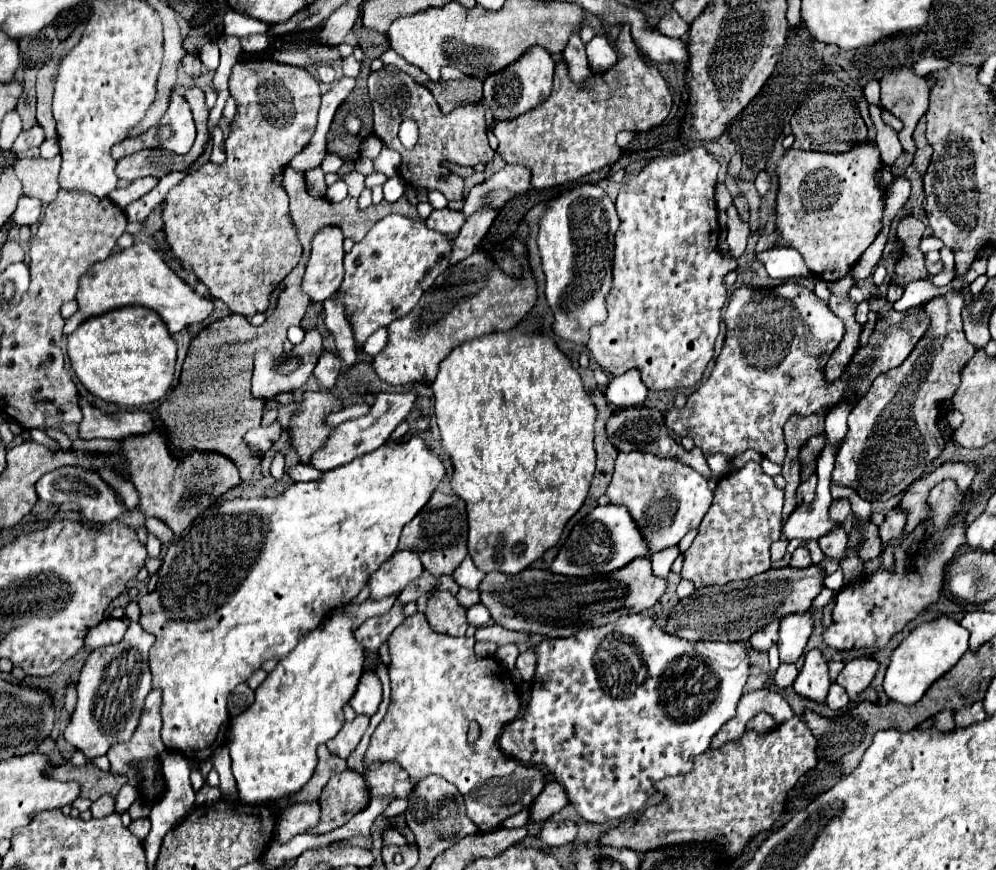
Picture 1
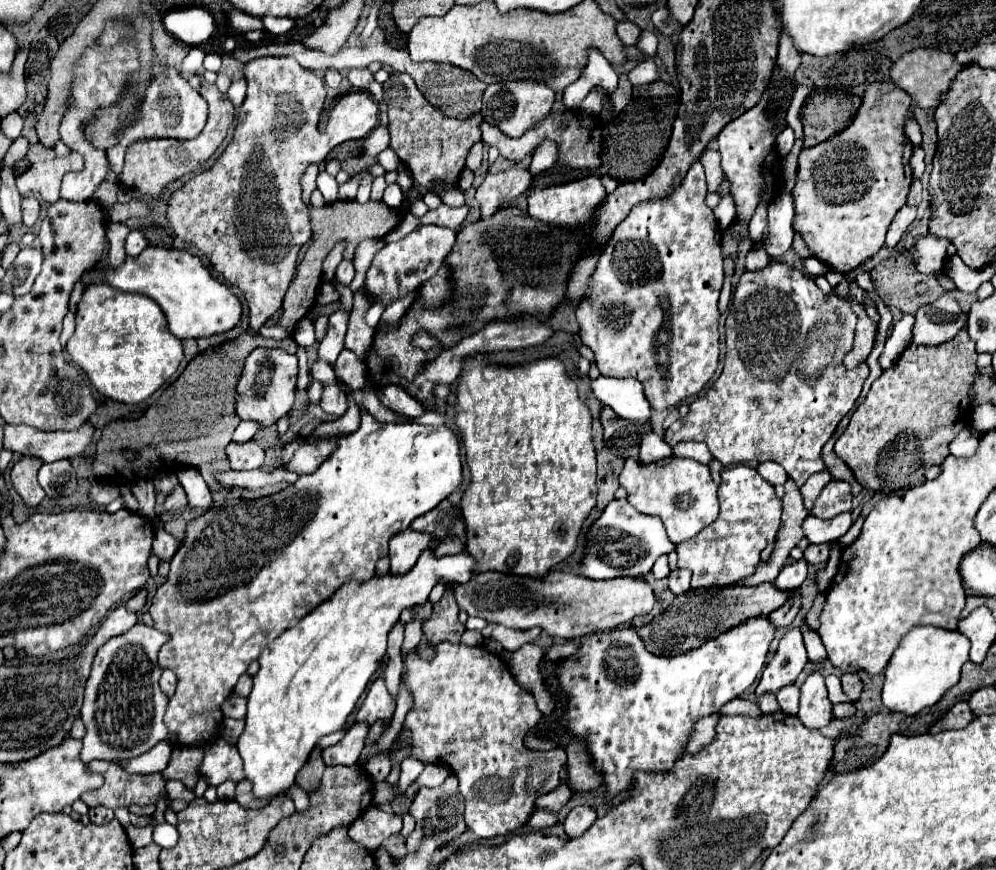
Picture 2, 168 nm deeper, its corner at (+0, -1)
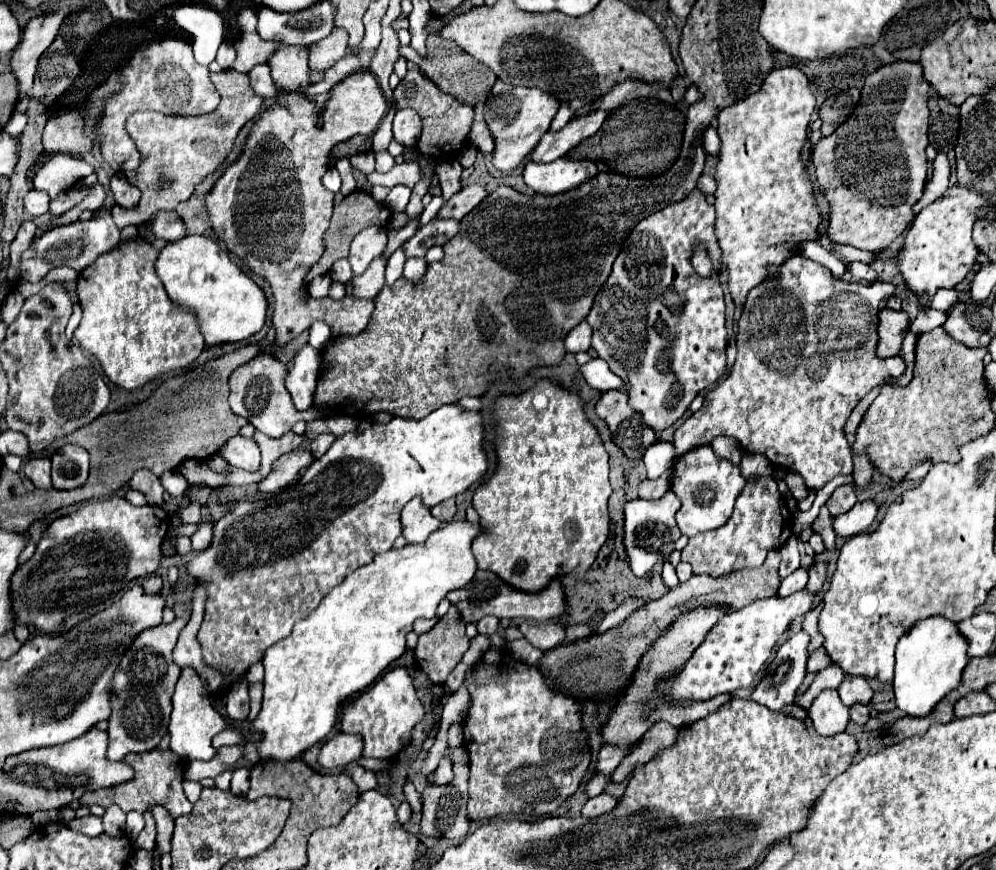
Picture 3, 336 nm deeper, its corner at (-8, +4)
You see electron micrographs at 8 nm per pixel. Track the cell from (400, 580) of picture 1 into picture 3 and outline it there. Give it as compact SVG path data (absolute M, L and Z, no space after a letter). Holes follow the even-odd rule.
M413 498L403 510L401 510L401 524L403 524L403 538L407 544L423 544L431 532L435 532L441 522L431 516L427 506Z

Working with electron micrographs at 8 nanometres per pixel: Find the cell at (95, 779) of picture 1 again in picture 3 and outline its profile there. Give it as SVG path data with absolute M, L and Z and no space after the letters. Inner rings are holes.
M167 736L161 740L161 744L151 750L151 752L143 752L143 754L131 754L123 758L125 764L131 764L135 770L135 776L123 784L111 786L111 788L99 788L99 790L91 790L85 792L81 796L83 806L91 806L91 804L99 804L99 806L109 806L109 804L117 804L123 812L129 810L137 810L137 812L145 812L155 804L161 804L173 818L185 816L187 812L193 810L193 804L185 798L183 788L181 788L181 770L183 770L183 762L179 756L175 756L169 750L167 744Z

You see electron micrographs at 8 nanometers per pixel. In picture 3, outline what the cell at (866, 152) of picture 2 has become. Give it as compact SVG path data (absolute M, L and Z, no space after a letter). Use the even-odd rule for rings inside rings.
M893 62L867 76L855 112L831 134L813 146L813 170L821 194L829 202L827 236L835 244L849 244L859 250L879 252L887 248L911 222L911 206L921 198L927 174L925 146L929 144L929 84L915 62Z

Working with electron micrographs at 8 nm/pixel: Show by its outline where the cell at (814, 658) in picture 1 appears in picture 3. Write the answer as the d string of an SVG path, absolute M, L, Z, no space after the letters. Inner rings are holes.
M829 688L819 692L807 712L813 720L815 730L823 736L835 736L843 732L849 722L849 708L839 700L839 694Z

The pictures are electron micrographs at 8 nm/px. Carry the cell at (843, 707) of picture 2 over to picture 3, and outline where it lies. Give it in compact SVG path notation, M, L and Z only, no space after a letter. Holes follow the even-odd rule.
M853 704L853 706L849 708L849 714L851 714L851 720L853 720L855 724L861 724L861 726L869 720L869 710L867 710L865 704Z

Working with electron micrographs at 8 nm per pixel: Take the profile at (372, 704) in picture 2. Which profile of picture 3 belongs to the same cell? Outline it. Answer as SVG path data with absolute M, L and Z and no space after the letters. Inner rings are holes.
M403 666L387 670L367 692L363 692L359 698L355 698L351 704L347 704L341 712L341 732L347 734L361 734L365 748L363 756L369 758L391 758L397 756L403 744L411 740L413 726L423 718L425 710L415 696L415 686Z

